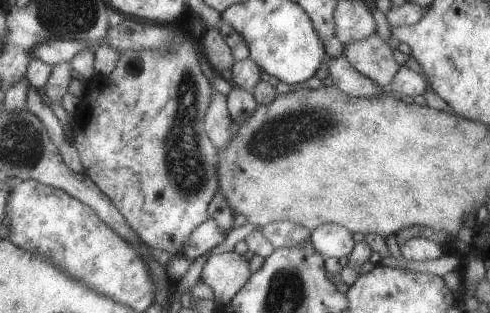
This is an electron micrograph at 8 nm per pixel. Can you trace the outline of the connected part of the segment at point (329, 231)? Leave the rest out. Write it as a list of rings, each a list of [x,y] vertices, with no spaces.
[[[327,223],[311,230],[311,241],[325,258],[348,257],[356,244],[353,234],[341,224],[335,223]]]

